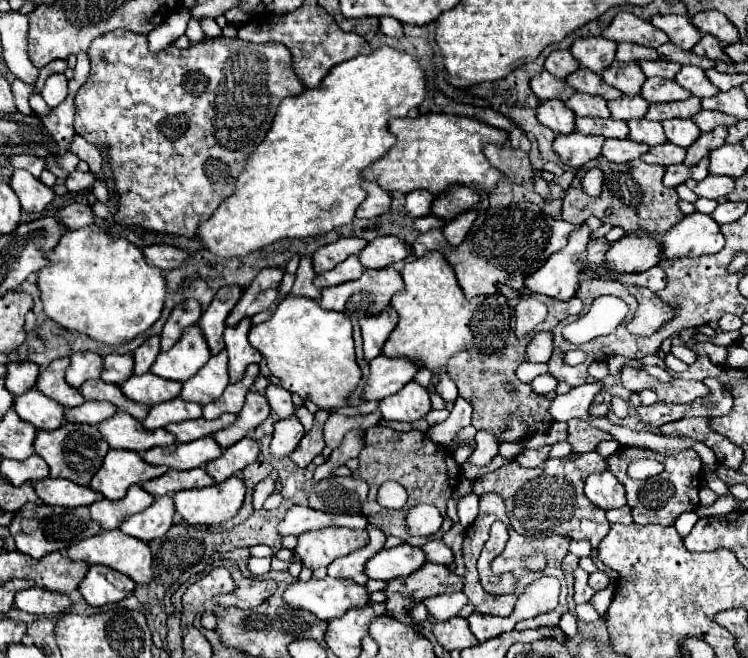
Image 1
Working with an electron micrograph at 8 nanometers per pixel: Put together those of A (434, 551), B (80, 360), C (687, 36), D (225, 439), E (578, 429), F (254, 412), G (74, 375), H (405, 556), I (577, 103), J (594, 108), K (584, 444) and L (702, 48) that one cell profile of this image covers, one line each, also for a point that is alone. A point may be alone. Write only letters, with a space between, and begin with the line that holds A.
A
B G
C
D F
E K
H
I J
L

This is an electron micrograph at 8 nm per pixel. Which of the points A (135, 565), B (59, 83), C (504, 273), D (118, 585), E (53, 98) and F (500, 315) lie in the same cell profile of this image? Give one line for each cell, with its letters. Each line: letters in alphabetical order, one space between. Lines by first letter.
A
B E
C
D
F

